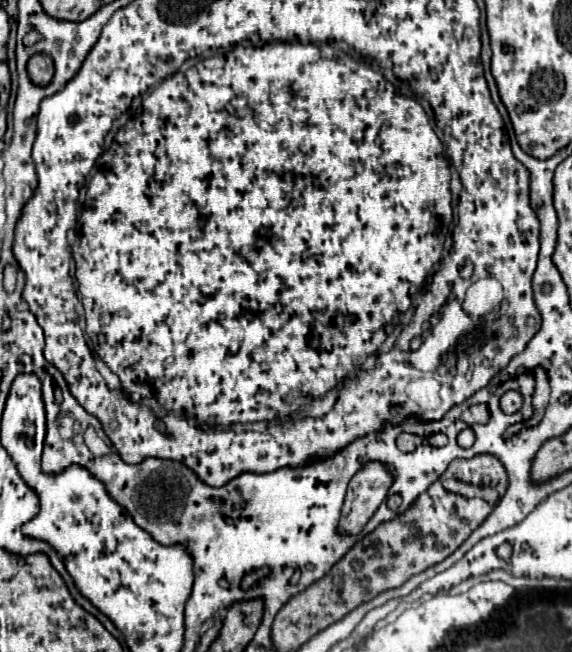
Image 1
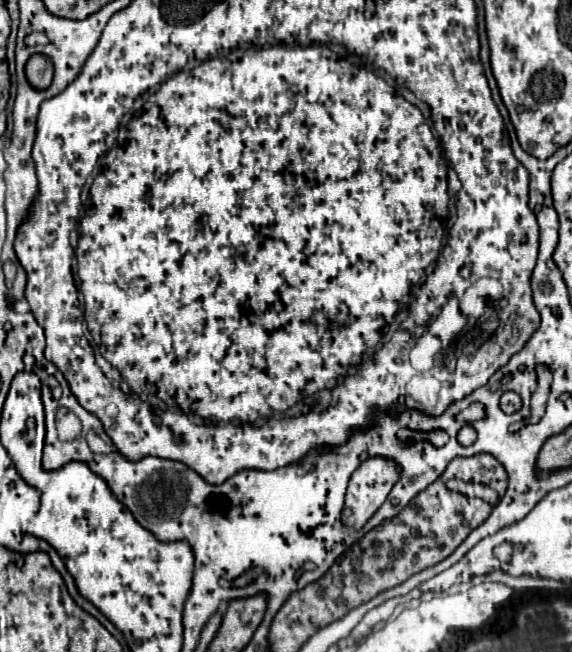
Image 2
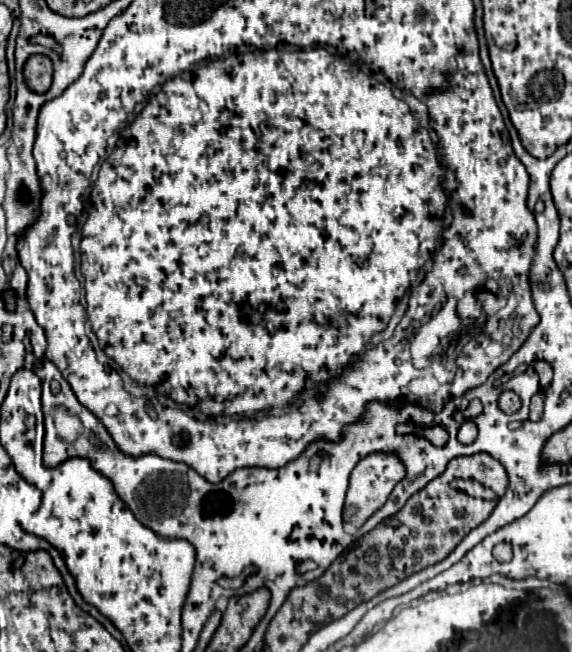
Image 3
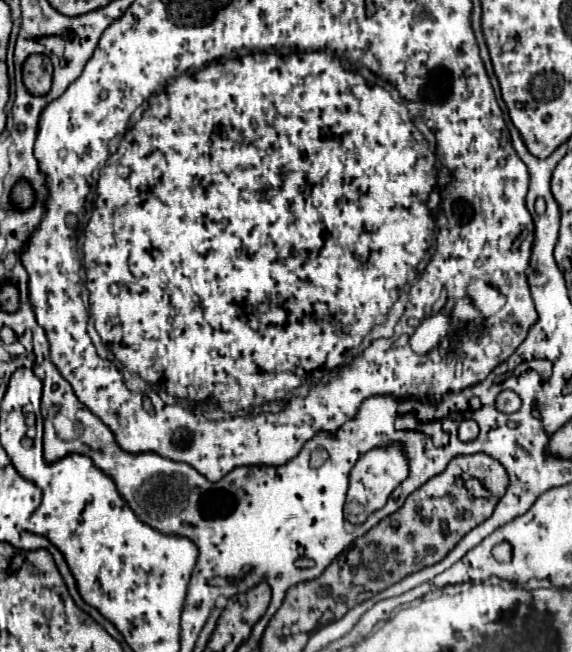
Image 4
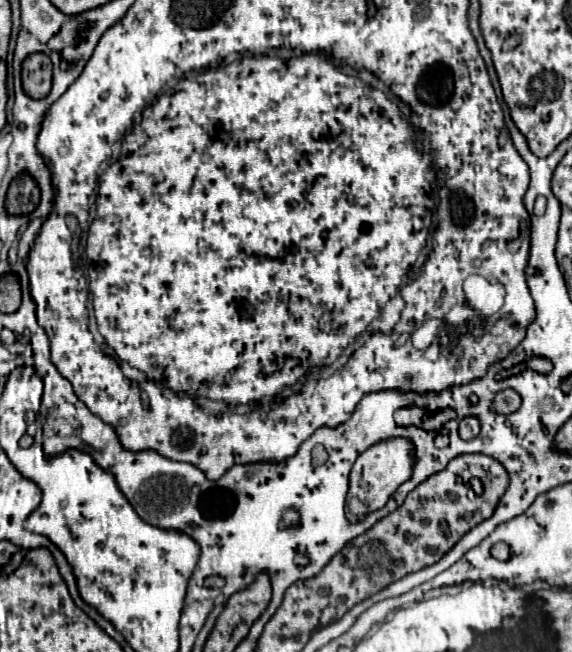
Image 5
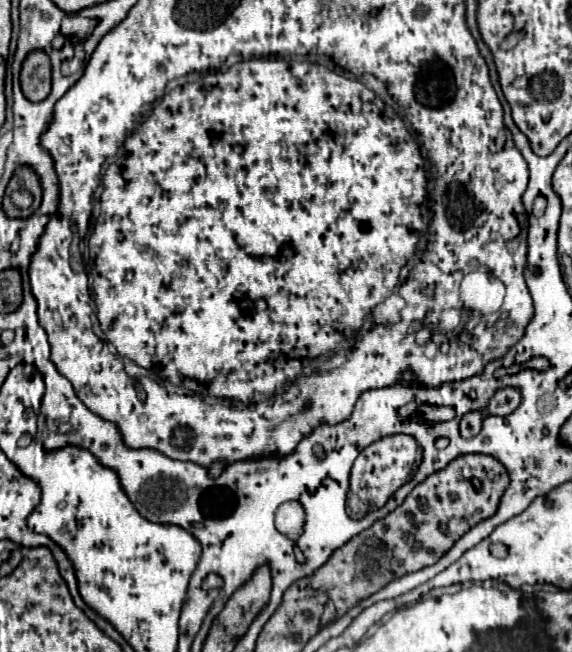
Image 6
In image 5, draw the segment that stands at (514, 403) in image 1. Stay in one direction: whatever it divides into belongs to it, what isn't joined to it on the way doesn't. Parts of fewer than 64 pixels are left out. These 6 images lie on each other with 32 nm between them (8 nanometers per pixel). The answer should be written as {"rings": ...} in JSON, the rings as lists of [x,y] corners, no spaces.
{"rings":[[[502,390],[494,398],[494,410],[500,414],[512,414],[520,408],[520,396],[514,390]]]}

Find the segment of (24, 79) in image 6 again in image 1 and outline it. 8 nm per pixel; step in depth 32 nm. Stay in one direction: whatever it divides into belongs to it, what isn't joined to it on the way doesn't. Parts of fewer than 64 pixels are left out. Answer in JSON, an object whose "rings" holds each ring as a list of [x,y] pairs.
{"rings":[[[36,54],[28,60],[28,76],[34,84],[46,86],[52,80],[54,62],[48,54]]]}

